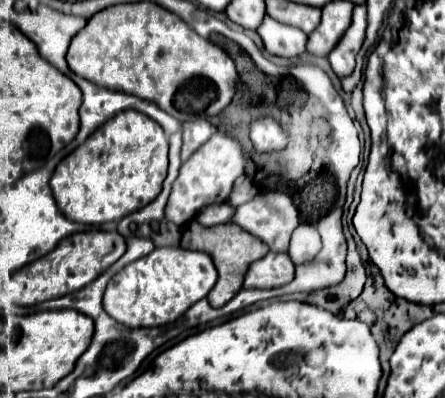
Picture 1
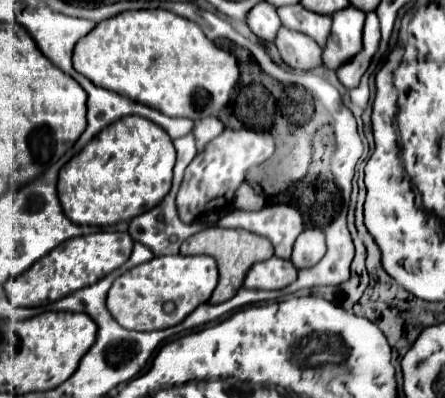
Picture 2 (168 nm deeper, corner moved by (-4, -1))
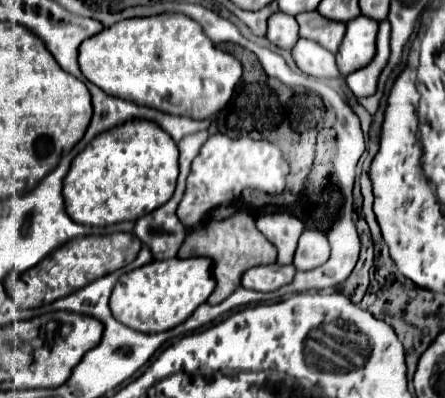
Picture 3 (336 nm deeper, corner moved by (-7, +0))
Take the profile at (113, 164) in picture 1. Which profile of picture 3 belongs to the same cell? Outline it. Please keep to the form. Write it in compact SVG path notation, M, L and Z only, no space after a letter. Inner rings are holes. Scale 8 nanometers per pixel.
M135 118L127 120L125 124L119 124L91 140L91 144L77 154L77 158L71 162L71 168L63 180L63 196L65 196L65 208L67 214L87 226L109 226L125 220L137 220L155 208L163 206L175 190L177 182L177 144L171 140L171 136L159 128L151 120Z

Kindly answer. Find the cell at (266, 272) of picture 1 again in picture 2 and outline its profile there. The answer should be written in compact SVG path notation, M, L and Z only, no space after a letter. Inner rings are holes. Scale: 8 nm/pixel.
M270 257L266 261L256 263L246 279L244 279L244 287L248 289L284 289L286 285L290 285L292 281L296 281L298 271L296 267L288 261L288 259L280 259L280 257Z

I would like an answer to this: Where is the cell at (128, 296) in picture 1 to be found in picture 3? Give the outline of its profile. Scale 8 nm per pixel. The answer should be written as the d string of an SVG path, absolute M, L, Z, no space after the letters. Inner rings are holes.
M171 258L171 260L155 260L137 270L123 274L111 294L111 312L125 326L137 332L165 332L185 322L193 310L207 302L209 294L215 288L213 278L213 262L211 258Z

